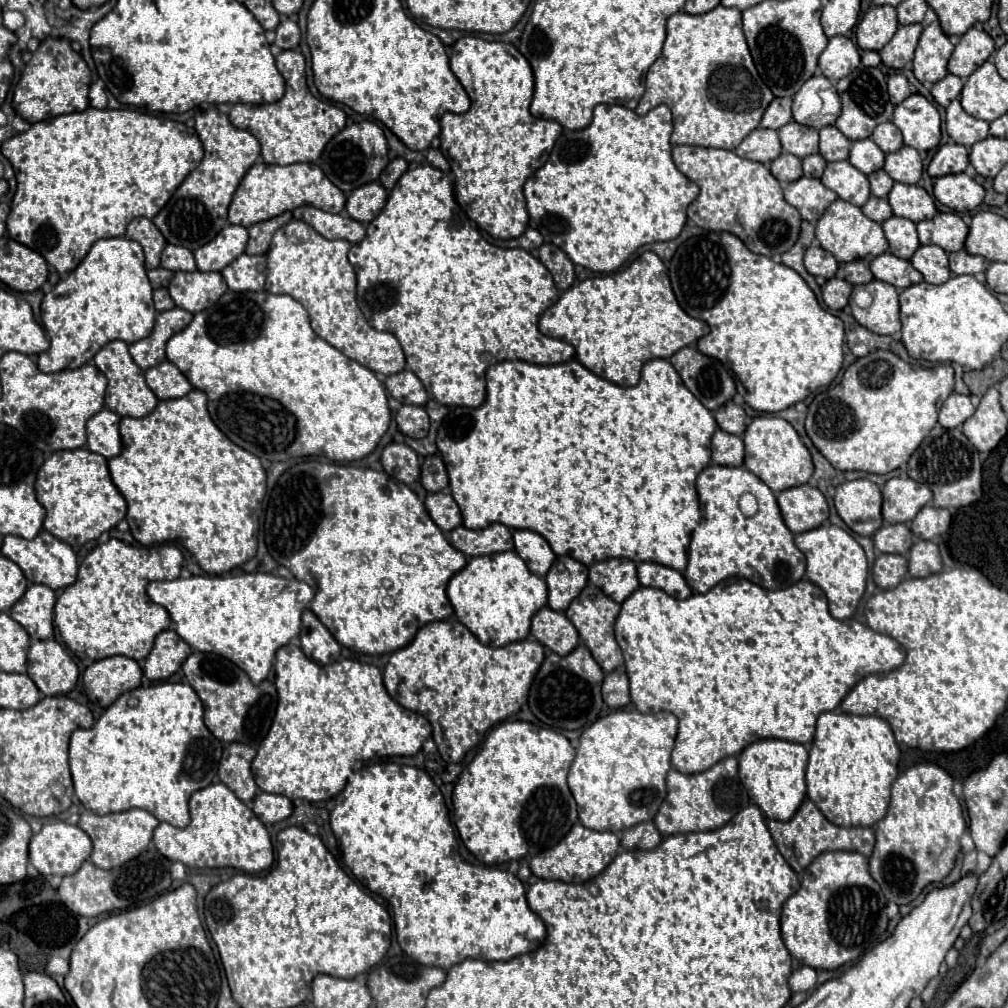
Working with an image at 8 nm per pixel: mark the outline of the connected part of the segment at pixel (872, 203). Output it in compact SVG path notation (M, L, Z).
M873 195L869 197L869 201L861 209L869 219L873 219L877 223L883 223L885 219L889 219L893 215L891 205L887 203L887 199L879 199L879 197L873 197Z

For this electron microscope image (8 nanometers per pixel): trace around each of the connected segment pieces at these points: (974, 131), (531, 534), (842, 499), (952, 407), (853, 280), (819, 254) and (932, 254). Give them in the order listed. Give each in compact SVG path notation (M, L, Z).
M955 99L951 101L951 105L947 107L947 115L945 115L945 129L949 133L949 137L965 147L975 145L977 141L985 139L989 133L989 123L971 117L969 113L965 113L965 109L961 107L961 103Z
M527 529L515 531L513 539L515 539L515 551L527 563L529 571L539 577L545 577L555 561L555 553L549 547L549 543L539 533Z
M867 479L847 481L835 493L839 517L851 531L865 537L871 537L883 525L881 501L881 489Z
M951 393L949 399L941 405L939 425L943 425L945 429L959 427L959 425L963 425L973 413L975 413L975 407L973 407L973 403L971 403L971 399L969 399L967 395Z
M851 261L851 263L843 263L841 265L845 279L851 285L861 285L861 283L869 283L873 279L873 273L869 271L869 265L865 265L863 261Z
M811 245L805 253L805 267L815 277L831 279L831 277L835 277L837 269L839 269L839 263L831 253L821 249L819 245Z
M921 245L911 257L911 263L919 269L919 273L923 273L927 283L941 285L951 277L947 253L939 245Z

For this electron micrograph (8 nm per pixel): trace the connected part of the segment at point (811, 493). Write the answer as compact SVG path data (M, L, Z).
M811 485L785 489L777 495L785 525L793 533L803 533L821 527L829 519L829 505L825 495Z

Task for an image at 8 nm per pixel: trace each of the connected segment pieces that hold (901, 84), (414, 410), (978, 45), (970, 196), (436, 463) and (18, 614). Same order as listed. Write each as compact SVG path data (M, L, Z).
M891 75L889 77L889 97L891 97L891 103L899 105L909 95L911 95L909 81L903 75Z
M403 405L397 411L395 421L399 429L413 439L423 439L429 431L429 415L423 407L417 407L417 405Z
M971 27L955 45L955 51L949 59L949 73L963 79L969 77L977 67L981 67L989 59L993 49L995 45L989 33Z
M965 173L939 177L933 185L939 203L953 211L973 211L985 197L985 189Z
M439 455L425 457L425 461L421 465L421 483L429 493L445 491L449 487L447 469L445 469L445 463Z
M31 585L13 605L11 617L25 627L31 641L53 637L55 593L47 585Z

